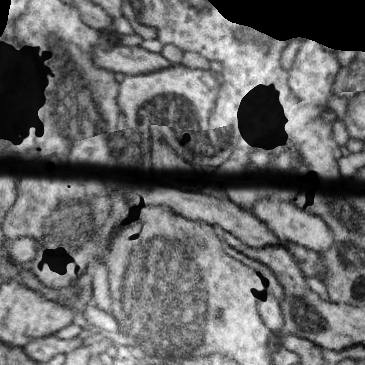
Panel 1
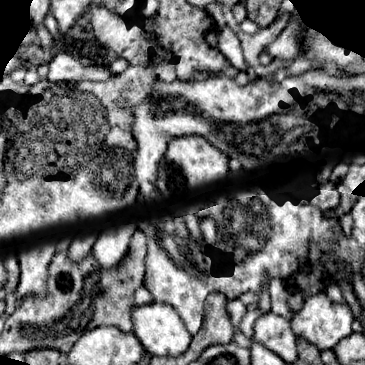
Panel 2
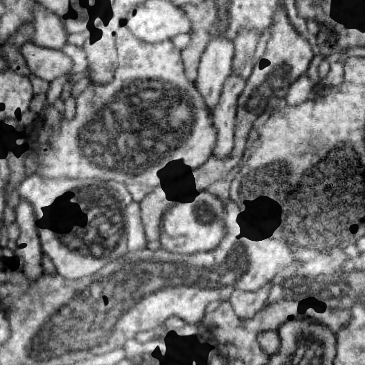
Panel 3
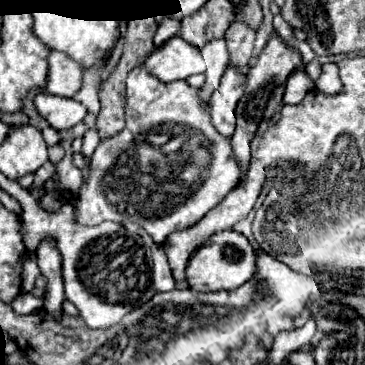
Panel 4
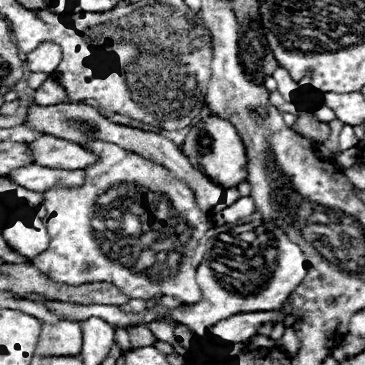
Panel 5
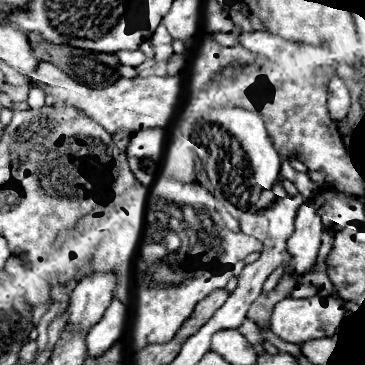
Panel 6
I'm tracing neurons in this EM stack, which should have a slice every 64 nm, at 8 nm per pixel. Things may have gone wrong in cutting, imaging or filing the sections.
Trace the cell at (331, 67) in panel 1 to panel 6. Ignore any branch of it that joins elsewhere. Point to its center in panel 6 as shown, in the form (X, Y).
(295, 320)

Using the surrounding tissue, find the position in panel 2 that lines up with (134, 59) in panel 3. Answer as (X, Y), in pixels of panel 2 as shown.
(188, 298)

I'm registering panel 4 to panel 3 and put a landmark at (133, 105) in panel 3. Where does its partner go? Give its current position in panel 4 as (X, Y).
(147, 149)

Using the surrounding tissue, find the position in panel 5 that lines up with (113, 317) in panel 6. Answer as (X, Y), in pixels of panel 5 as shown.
(38, 176)

